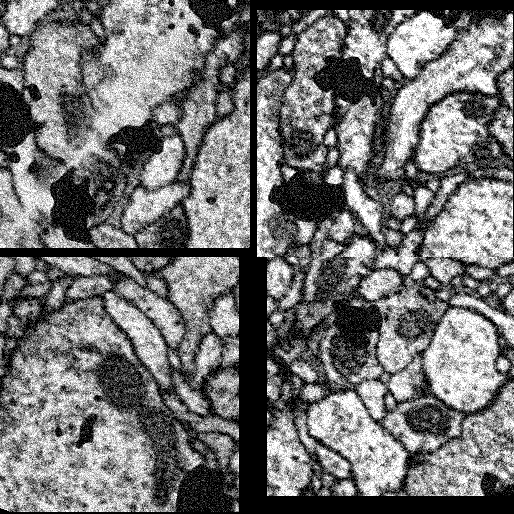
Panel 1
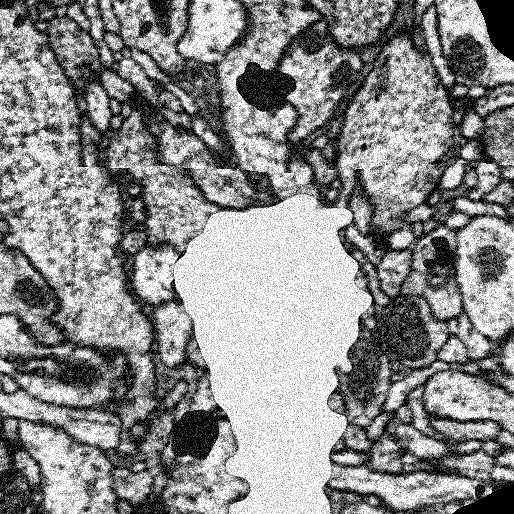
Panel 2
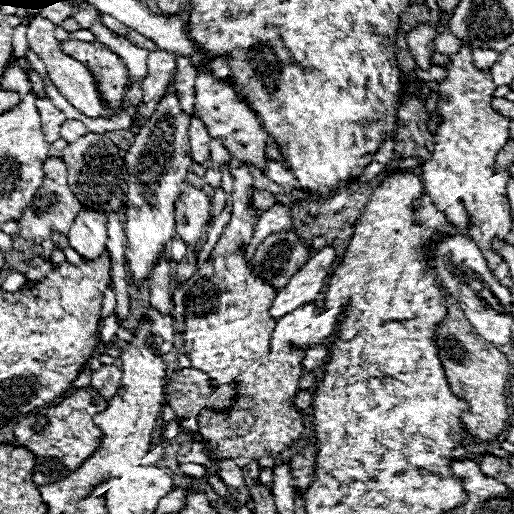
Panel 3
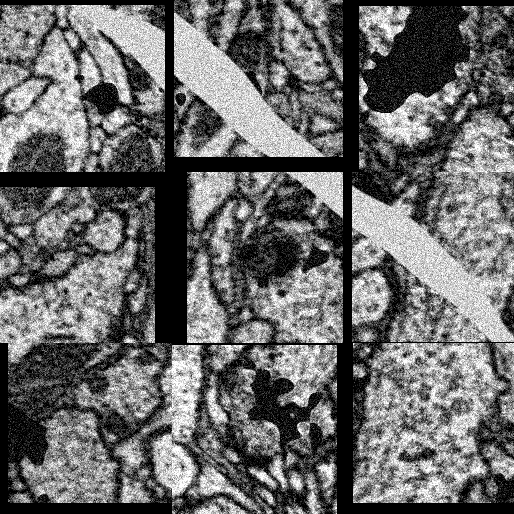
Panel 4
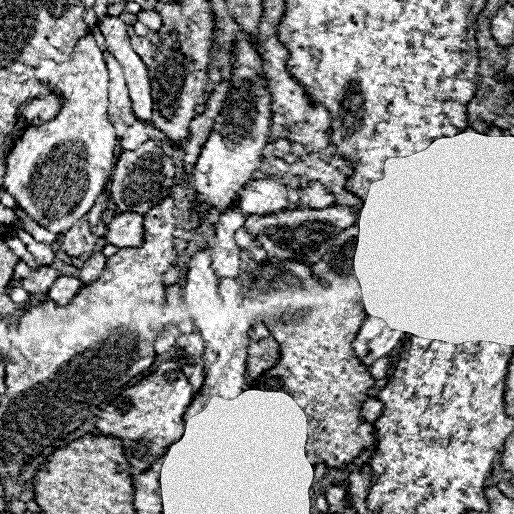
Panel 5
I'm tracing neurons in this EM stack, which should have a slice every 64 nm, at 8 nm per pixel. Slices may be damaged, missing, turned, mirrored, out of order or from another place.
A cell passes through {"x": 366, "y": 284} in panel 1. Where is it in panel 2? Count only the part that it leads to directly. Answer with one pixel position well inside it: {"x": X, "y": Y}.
{"x": 393, "y": 267}

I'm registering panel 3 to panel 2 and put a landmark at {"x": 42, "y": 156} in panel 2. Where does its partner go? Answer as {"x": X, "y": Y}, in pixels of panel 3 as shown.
{"x": 366, "y": 454}

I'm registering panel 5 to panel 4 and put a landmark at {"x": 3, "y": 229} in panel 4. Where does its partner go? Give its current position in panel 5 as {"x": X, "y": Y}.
{"x": 36, "y": 238}

